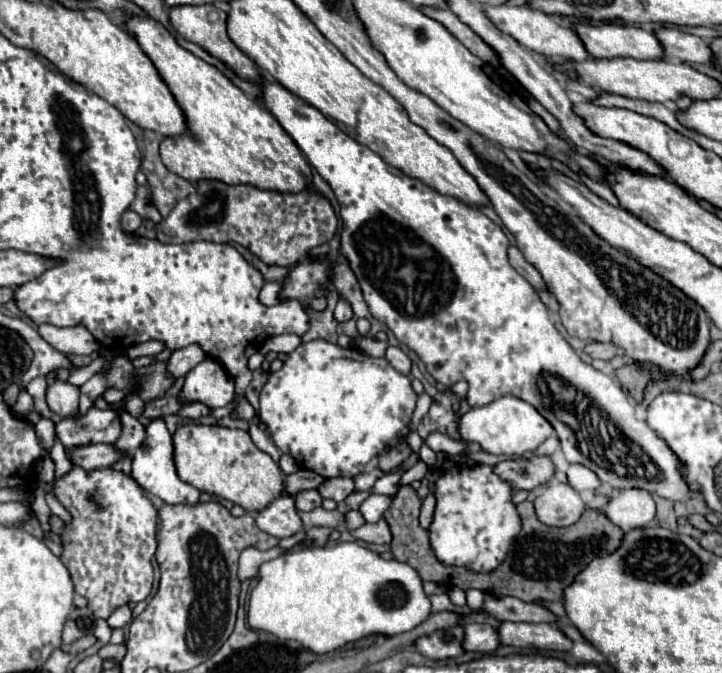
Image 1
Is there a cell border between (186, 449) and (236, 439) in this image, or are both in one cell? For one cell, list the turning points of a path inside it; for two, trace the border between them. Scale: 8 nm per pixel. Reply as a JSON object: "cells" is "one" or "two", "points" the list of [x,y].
{"cells":"one","points":[[205,459]]}

